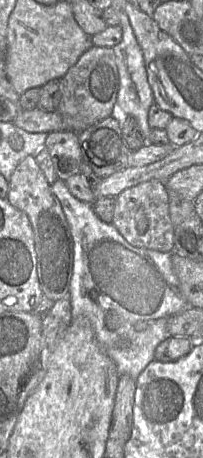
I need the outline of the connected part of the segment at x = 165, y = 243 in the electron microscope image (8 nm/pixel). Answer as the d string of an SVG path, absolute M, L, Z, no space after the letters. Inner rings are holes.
M152 179L123 190L115 198L112 224L122 237L134 247L173 253L174 226L169 215L168 190L165 181ZM139 209L144 210L148 219L148 229L145 233L139 233L136 226L136 213Z

